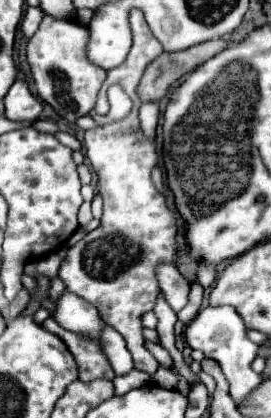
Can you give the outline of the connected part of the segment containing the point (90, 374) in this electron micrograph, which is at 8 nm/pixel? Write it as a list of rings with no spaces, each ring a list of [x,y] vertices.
[[[52,317],[45,320],[42,326],[60,337],[73,354],[79,364],[79,380],[89,382],[89,380],[104,378],[112,381],[115,378],[116,375],[97,342],[65,330]]]

